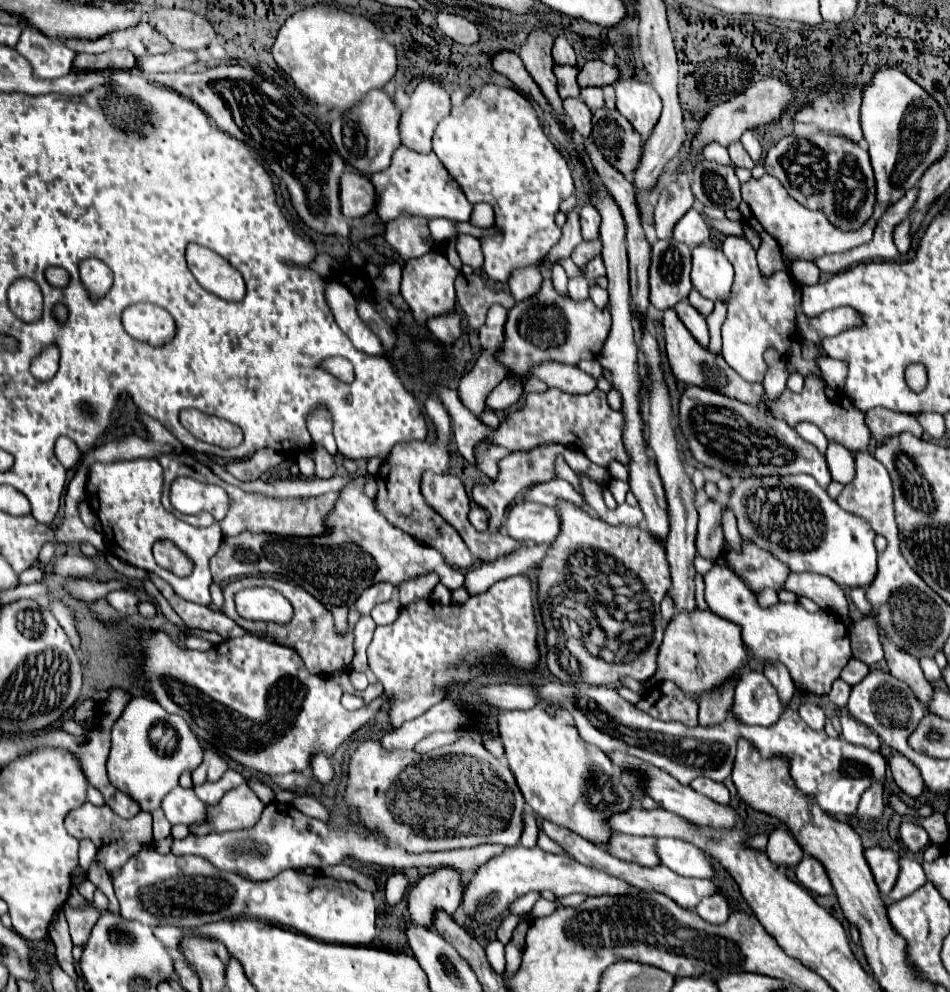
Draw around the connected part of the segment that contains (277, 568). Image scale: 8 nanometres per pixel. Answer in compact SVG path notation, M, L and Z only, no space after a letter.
M356 476L340 490L336 508L326 516L326 534L322 536L276 536L268 532L240 532L222 540L220 550L212 556L210 568L216 584L226 584L234 576L280 574L304 586L316 600L320 600L334 616L336 630L344 632L348 608L356 602L360 592L378 582L400 582L426 572L438 572L440 582L454 590L464 584L464 574L440 558L440 552L408 536L404 530L388 524L384 514L376 508L374 498L364 494L370 478Z

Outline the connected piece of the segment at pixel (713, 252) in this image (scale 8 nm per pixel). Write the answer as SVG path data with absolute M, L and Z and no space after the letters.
M700 244L692 250L692 284L708 300L730 294L734 270L722 250Z

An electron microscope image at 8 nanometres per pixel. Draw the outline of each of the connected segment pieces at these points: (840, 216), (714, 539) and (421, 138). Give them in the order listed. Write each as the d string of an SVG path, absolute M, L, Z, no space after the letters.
M814 134L804 142L798 136L786 136L766 154L764 168L776 176L788 194L810 210L822 210L832 224L842 230L860 228L872 214L876 202L876 182L870 154L860 144L832 134Z
M708 500L698 508L698 536L696 536L696 550L698 556L716 562L718 556L722 554L722 544L724 544L724 534L722 534L722 506L714 500Z
M424 80L412 94L410 108L400 118L402 146L426 154L432 150L432 134L438 122L450 114L450 96L438 84Z

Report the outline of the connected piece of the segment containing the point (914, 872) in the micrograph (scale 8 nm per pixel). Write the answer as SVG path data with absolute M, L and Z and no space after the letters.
M910 855L902 856L900 858L900 876L898 876L898 882L892 888L892 892L888 896L884 896L884 904L890 906L890 904L902 900L904 896L908 896L914 890L918 890L924 882L926 882L926 876L924 876L922 866Z

